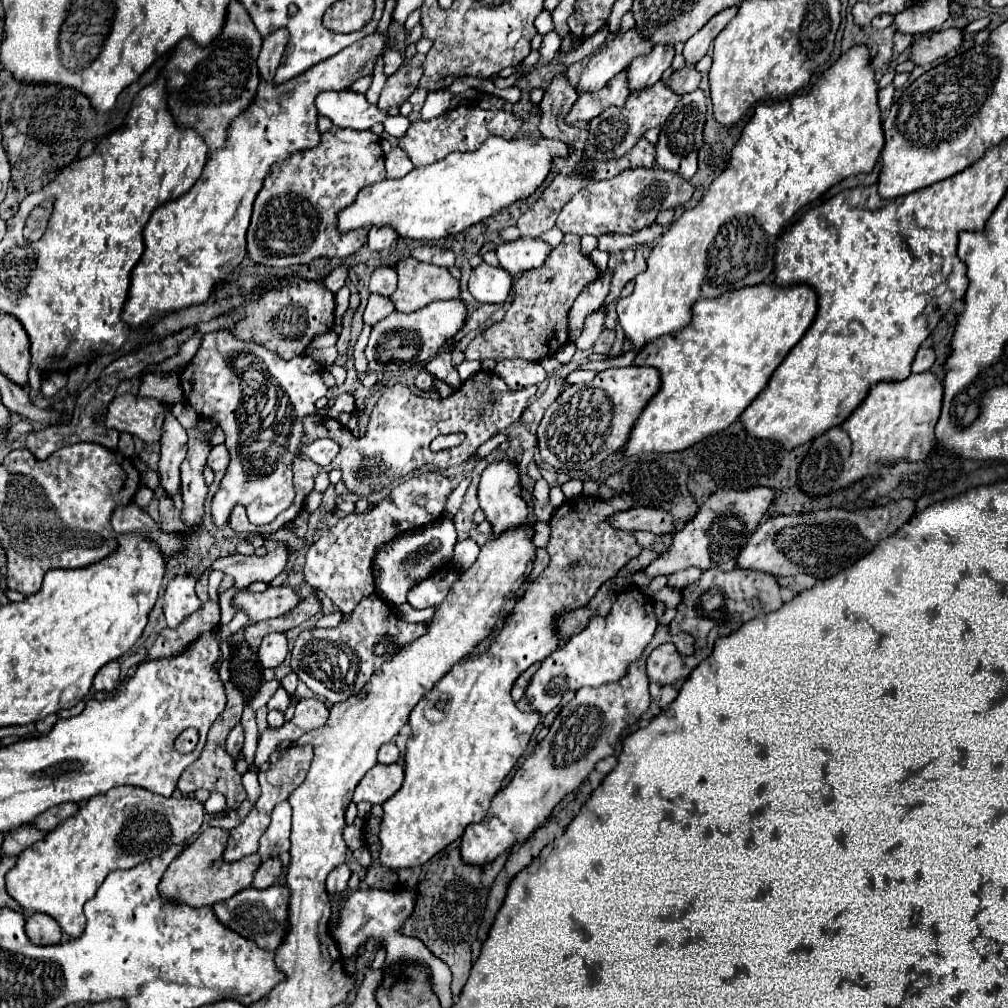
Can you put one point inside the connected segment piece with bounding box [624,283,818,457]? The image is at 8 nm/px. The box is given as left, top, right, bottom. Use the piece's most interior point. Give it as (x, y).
(711, 370)

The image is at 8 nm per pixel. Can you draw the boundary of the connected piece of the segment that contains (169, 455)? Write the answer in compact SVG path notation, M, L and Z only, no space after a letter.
M168 415L164 431L162 431L162 455L158 463L158 473L162 479L162 487L168 497L176 497L180 493L180 465L188 451L188 433L186 429Z

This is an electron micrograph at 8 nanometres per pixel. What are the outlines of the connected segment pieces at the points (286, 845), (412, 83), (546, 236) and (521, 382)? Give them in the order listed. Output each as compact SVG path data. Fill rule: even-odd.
M284 801L274 807L272 811L272 823L260 837L260 847L258 855L262 859L268 857L278 857L280 853L290 849L290 825L292 825L292 809Z
M402 63L402 67L388 77L380 93L378 109L386 113L390 107L400 107L404 101L408 101L412 91L418 87L420 77L422 77L422 67L412 67L408 63Z
M554 227L540 235L539 239L554 248L562 241L563 236L564 234L557 227Z
M522 359L498 361L494 373L506 381L510 391L520 391L528 385L538 385L546 379L546 371L544 367L540 367L538 361L522 361Z

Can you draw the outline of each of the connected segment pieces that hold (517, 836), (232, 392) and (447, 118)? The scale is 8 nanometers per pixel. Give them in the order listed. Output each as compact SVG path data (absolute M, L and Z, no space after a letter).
M658 625L644 655L632 663L626 677L618 683L600 687L584 687L576 691L576 697L562 707L556 715L548 735L536 745L532 755L516 769L514 777L494 795L492 807L482 823L474 823L466 829L460 843L462 861L468 865L492 863L504 851L524 843L552 813L552 809L572 791L576 791L592 773L596 763L608 755L614 755L614 745L620 743L624 727L640 719L650 705L646 659L662 643L672 641L680 655L694 653L694 637L690 633L670 635L668 627Z
M214 331L204 337L200 351L182 375L190 379L186 399L192 409L226 433L230 465L210 507L216 527L228 523L236 505L244 505L252 524L271 523L294 501L292 461L304 455L328 465L340 453L340 445L332 439L304 443L302 419L316 413L316 399L328 391L322 381L322 365L308 355L284 361L258 343L240 341L228 331Z
M458 105L436 119L416 121L408 129L408 135L398 139L398 145L404 151L408 151L414 167L422 167L422 165L430 165L434 161L444 159L452 151L476 151L492 135L498 135L504 139L514 139L516 133L520 131L522 123L524 123L524 119L516 117L512 111L484 111L476 105Z

